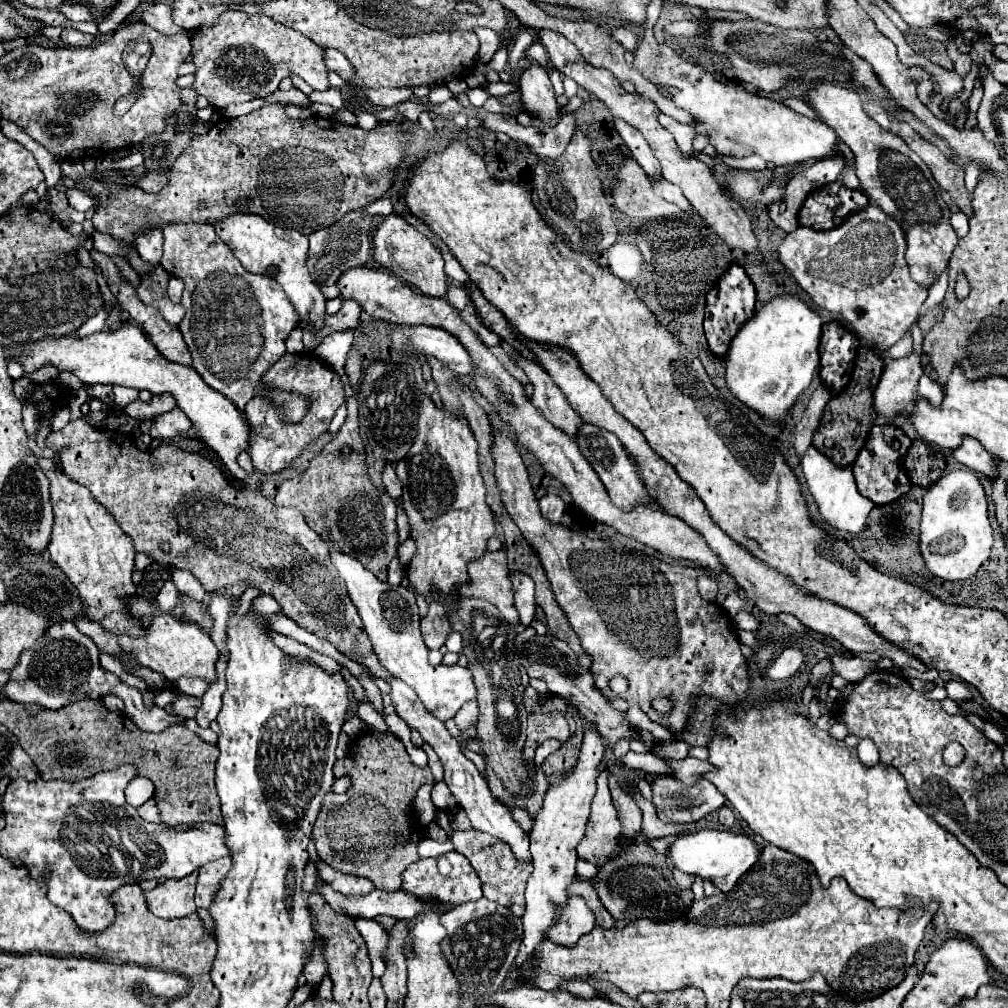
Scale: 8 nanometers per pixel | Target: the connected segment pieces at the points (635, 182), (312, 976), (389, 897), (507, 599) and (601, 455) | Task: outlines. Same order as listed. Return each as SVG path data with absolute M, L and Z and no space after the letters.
M633 159L625 161L625 165L621 167L615 179L617 183L613 185L613 191L621 191L621 193L613 193L615 207L625 211L627 215L649 219L677 211L675 205L655 195L649 177L641 169L641 165L637 165Z
M317 935L317 951L313 951L311 961L309 961L309 963L305 965L305 969L303 969L305 979L311 981L311 985L319 983L321 977L323 977L323 975L327 973L327 969L329 969L329 967L325 967L325 957L321 955L321 951L323 951L323 943L321 943L321 937Z
M309 861L309 867L305 867L305 893L317 893L321 895L331 907L333 911L345 911L345 915L353 915L353 919L357 917L365 917L365 919L371 919L375 915L391 915L391 917L399 917L399 919L415 919L419 913L425 913L425 911L451 911L455 909L453 903L443 903L443 901L423 901L419 899L417 895L411 895L403 889L399 891L371 891L367 895L343 895L339 891L333 889L331 883L323 883L323 885L317 885L317 869L315 869L315 863Z
M485 551L481 559L469 563L469 583L459 589L463 597L477 597L493 603L505 621L519 623L517 609L513 607L513 589L507 573L507 559L503 551Z
M581 425L579 427L579 431L575 435L577 447L581 449L583 457L591 463L591 467L597 471L597 475L603 481L603 485L605 485L611 501L617 507L621 507L623 511L629 511L637 503L649 503L649 505L653 505L655 501L647 495L647 491L645 491L645 487L643 487L641 479L639 479L639 473L637 473L635 465L631 463L631 459L627 457L627 453L625 453L623 445L619 443L619 439L613 433L605 431L605 429L595 427L593 433L587 433L587 429L583 429L583 427L591 427L591 425Z

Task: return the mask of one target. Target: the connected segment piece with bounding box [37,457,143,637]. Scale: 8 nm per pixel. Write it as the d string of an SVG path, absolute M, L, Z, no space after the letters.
M37 459L39 467L45 471L51 489L51 503L53 503L53 533L47 547L49 557L61 571L69 577L69 581L77 587L91 621L101 623L109 631L121 635L127 633L131 637L143 635L143 623L131 619L125 613L123 599L135 593L135 585L131 581L131 571L135 565L135 547L125 531L117 527L117 519L101 507L87 491L87 487L71 481L65 473L57 469L51 459Z

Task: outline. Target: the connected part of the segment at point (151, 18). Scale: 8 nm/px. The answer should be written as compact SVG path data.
M157 1L149 9L145 9L145 13L141 15L141 19L149 27L157 29L159 33L179 33L179 31L183 31L181 27L177 27L173 23L173 19L171 19L171 7L167 3L161 3L161 1Z

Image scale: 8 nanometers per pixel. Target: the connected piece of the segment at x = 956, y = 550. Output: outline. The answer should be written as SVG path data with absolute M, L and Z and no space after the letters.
M951 471L933 483L923 495L919 549L925 567L941 581L965 581L977 573L989 557L993 529L987 517L987 497L973 471Z

